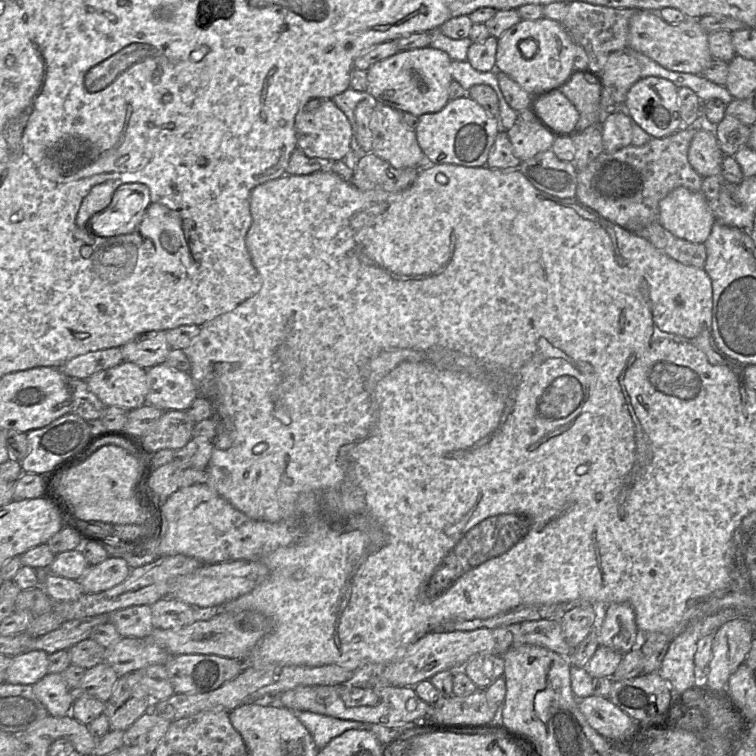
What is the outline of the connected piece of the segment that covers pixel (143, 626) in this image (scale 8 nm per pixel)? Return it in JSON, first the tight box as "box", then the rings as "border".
{"box":[110,605,154,638],"border":[[[137,605],[110,613],[112,623],[121,637],[144,638],[154,629],[149,605]]]}

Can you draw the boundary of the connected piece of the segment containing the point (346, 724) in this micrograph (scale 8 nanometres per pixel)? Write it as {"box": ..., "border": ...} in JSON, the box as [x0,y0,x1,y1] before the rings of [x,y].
{"box":[293,711,373,749],"border":[[[293,711],[293,712],[301,721],[301,723],[310,732],[318,749],[324,748],[333,738],[341,735],[346,730],[349,729],[367,730],[367,724],[373,724],[373,723],[359,722],[355,720],[344,720],[344,719],[335,718],[323,714],[317,714],[309,711]]]}

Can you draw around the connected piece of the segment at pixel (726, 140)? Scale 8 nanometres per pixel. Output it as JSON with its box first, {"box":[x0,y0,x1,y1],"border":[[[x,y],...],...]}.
{"box":[713,115,750,156],"border":[[[725,115],[713,131],[724,156],[734,156],[750,136],[750,127],[730,115]]]}

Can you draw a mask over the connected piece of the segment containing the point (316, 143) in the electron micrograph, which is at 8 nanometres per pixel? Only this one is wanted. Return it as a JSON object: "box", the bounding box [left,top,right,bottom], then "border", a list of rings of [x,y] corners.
{"box":[295,99,354,160],"border":[[[324,99],[314,111],[302,108],[295,118],[297,148],[312,158],[341,160],[354,145],[353,128],[347,116],[331,99]]]}

